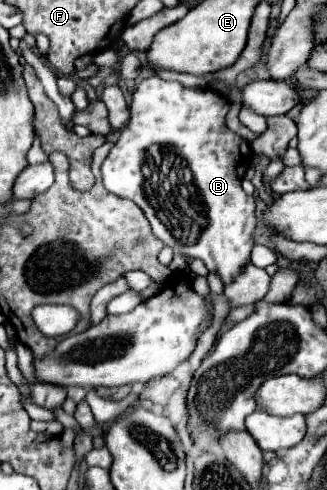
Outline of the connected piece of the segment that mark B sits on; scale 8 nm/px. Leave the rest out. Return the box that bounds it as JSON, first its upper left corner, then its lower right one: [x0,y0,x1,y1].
[102,76,258,282]

